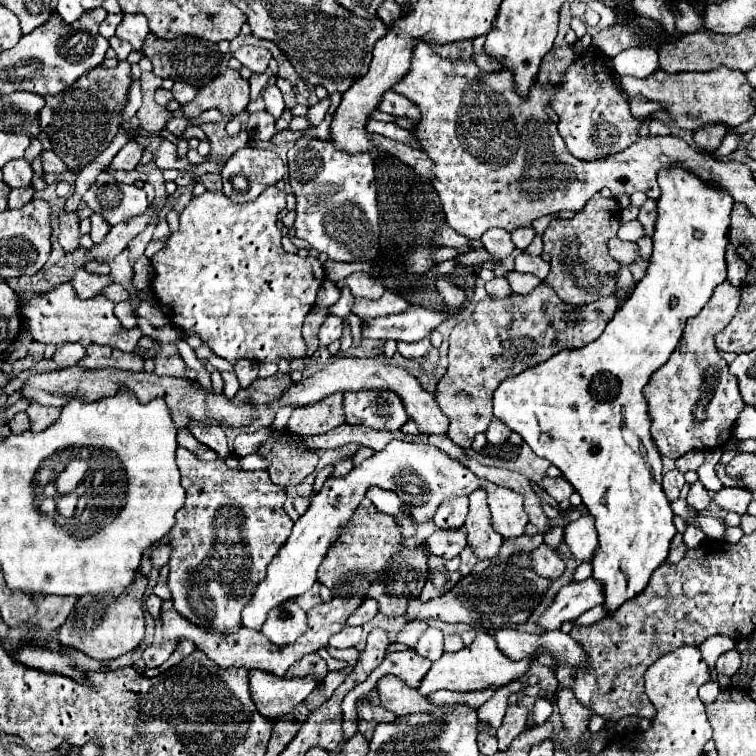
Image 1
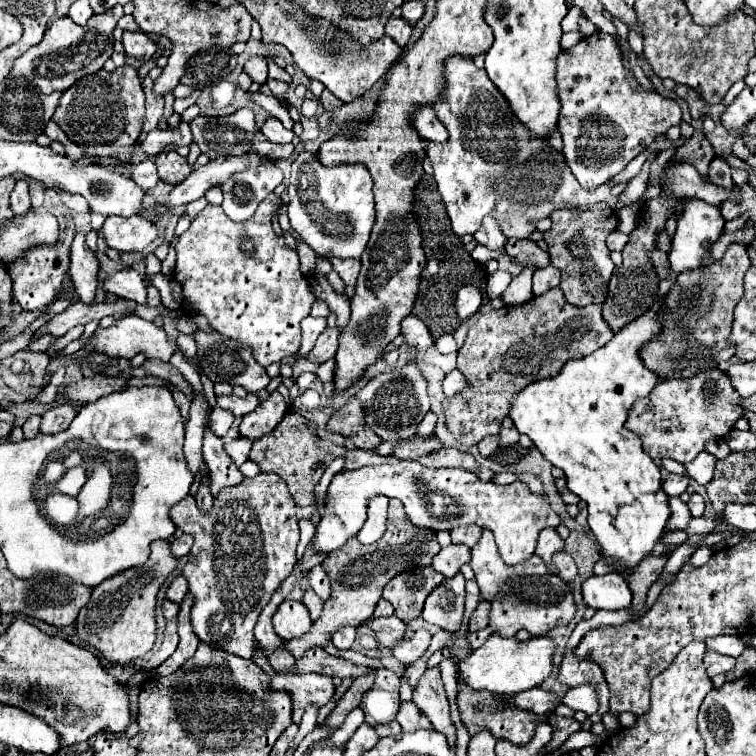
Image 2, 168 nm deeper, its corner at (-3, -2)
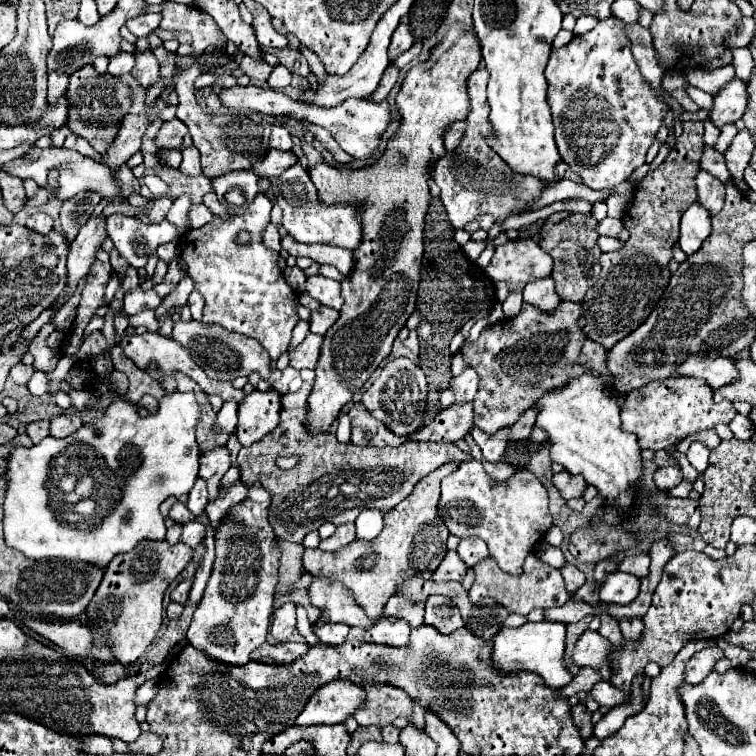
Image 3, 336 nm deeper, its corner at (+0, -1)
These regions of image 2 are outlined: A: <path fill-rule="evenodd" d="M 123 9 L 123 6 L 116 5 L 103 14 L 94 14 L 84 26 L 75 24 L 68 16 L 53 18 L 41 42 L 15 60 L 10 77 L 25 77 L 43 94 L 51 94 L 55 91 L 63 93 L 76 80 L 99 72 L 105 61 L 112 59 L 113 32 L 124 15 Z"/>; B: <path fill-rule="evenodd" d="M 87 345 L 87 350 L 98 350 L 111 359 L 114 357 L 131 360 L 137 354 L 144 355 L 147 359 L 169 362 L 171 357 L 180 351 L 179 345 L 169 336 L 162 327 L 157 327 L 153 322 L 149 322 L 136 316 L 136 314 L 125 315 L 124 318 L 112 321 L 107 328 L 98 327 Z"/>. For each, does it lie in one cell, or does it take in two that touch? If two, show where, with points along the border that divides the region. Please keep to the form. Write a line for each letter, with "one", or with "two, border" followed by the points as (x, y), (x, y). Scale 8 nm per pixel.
A: one
B: one

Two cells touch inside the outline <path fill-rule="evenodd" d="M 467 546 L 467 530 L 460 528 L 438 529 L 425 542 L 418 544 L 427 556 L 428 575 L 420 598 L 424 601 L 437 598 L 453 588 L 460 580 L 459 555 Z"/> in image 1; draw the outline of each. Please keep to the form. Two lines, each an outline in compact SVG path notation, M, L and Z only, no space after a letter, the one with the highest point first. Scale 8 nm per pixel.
M460 528L438 529L425 540L427 551L436 556L450 559L459 557L460 552L467 546L467 530Z
M425 542L418 544L417 547L424 550L428 566L426 583L424 583L419 597L426 601L442 596L448 592L448 589L453 588L457 580L460 580L459 565L461 560L459 557L444 559L444 557L431 554L427 551Z

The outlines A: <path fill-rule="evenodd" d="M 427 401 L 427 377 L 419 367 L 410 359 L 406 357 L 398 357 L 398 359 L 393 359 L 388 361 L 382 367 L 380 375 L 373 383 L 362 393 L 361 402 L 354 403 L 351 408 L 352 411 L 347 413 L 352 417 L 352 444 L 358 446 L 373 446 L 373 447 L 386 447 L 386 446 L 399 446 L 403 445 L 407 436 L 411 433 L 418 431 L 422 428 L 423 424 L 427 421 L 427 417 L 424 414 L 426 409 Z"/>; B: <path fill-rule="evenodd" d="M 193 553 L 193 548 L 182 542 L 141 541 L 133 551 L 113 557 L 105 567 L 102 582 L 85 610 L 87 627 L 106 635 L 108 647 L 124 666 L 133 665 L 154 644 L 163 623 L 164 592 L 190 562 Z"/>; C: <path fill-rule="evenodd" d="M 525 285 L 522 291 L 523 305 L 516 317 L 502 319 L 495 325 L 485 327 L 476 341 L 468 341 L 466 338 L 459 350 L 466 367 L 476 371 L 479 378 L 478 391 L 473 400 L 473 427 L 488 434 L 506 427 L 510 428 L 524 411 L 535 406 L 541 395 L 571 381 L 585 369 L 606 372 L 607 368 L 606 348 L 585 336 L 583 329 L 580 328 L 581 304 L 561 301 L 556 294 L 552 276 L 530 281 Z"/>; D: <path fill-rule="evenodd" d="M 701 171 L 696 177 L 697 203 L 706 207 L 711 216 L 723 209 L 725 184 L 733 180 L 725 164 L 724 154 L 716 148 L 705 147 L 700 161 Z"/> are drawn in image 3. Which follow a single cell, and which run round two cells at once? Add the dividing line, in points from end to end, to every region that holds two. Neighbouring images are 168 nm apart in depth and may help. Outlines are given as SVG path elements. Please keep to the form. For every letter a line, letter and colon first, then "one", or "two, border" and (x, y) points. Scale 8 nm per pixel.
A: two, border (361, 402), (375, 418), (378, 418), (395, 434), (406, 436)
B: one
C: two, border (561, 301), (553, 311), (542, 311), (528, 302), (523, 303)
D: two, border (701, 170), (707, 170), (724, 184)

